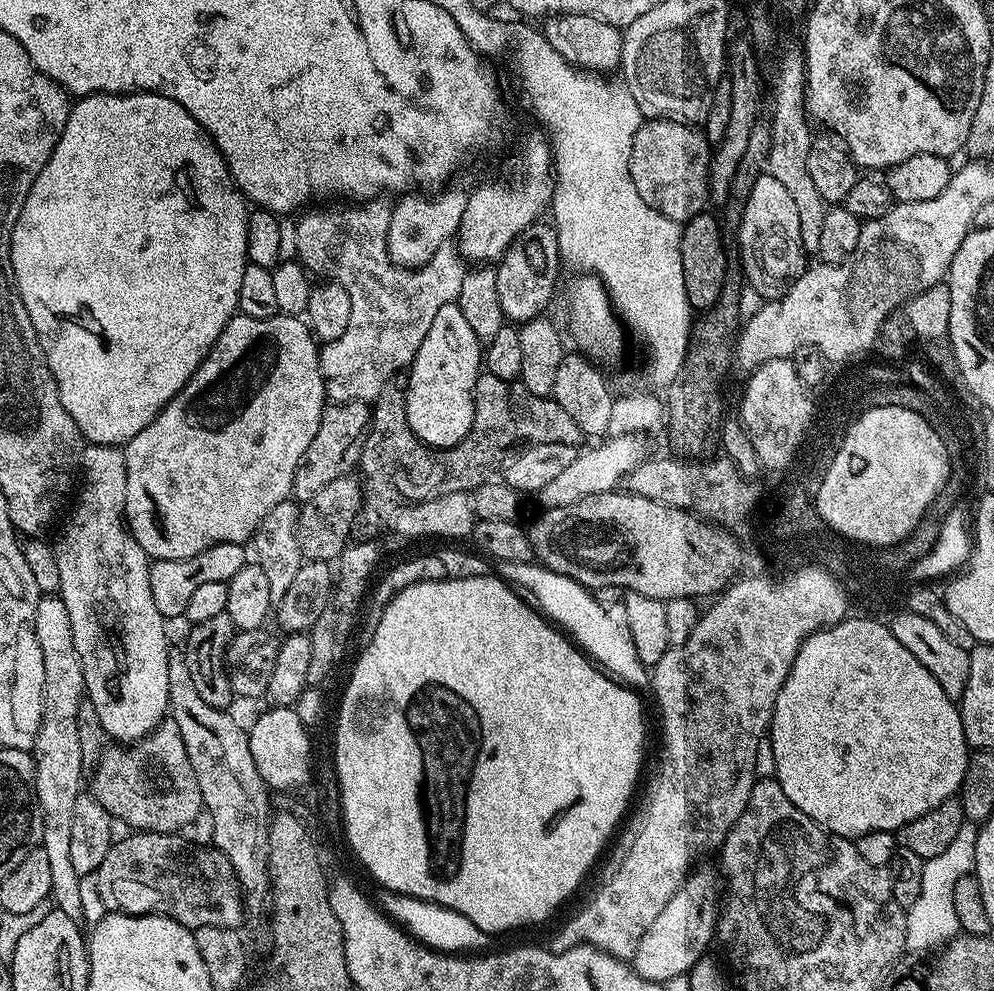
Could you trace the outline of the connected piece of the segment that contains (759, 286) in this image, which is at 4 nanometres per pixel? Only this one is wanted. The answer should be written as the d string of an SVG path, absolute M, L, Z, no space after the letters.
M761 174L758 182L754 182L754 190L750 190L750 198L744 204L738 233L738 260L741 260L743 279L765 301L779 300L806 271L797 207L789 191L769 174Z

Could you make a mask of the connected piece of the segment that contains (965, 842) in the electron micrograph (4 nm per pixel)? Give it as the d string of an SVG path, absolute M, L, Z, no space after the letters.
M965 823L954 842L950 843L938 857L925 859L922 874L922 890L918 890L918 898L914 906L906 910L905 949L912 952L928 952L939 949L960 932L958 914L954 914L954 886L958 878L969 875L976 867L976 833L975 823Z

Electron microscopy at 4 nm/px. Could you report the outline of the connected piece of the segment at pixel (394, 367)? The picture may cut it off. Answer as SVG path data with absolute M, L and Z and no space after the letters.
M373 198L363 202L348 202L345 208L316 208L313 212L305 211L303 215L295 221L297 232L297 254L299 263L308 269L309 273L320 275L320 278L327 278L331 283L340 284L346 294L350 294L350 322L346 325L346 330L342 330L342 338L327 341L319 349L320 353L320 373L324 379L324 390L327 399L334 404L353 404L356 400L372 402L372 399L383 390L387 389L393 383L392 375L395 372L403 373L411 365L412 359L418 354L418 346L422 346L422 338L426 338L426 330L430 330L430 322L438 315L438 310L442 306L453 303L458 298L462 290L462 278L466 271L465 261L462 259L459 251L455 247L445 246L439 252L435 252L421 268L399 268L390 258L388 253L388 231L392 221L392 208L389 205L379 204L379 199Z

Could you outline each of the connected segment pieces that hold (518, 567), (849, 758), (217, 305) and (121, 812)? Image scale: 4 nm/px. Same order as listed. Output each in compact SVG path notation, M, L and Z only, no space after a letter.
M501 560L498 568L500 568L501 572L499 572L499 575L505 581L511 582L513 585L521 584L521 586L516 586L523 589L525 593L532 592L533 597L531 596L531 599L539 605L543 615L553 625L563 629L603 671L633 689L641 690L640 688L647 689L649 687L649 669L638 658L638 650L634 650L634 642L630 638L627 627L617 617L616 621L592 597L595 595L585 588L583 584L579 584L576 580L571 580L568 576L552 572L549 568L545 568L536 562L517 564L516 562Z
M855 619L851 624L836 627L836 631L817 631L809 636L800 645L796 660L792 664L792 669L788 671L788 677L772 711L770 739L776 767L774 778L782 786L782 790L786 790L786 798L790 798L790 802L794 802L794 806L798 806L802 814L806 814L819 828L831 832L833 836L855 838L871 832L895 833L912 819L934 809L942 802L953 799L962 786L962 778L966 774L970 755L957 701L951 700L946 690L942 690L942 686L933 686L931 679L926 678L926 666L920 665L906 650L906 646L902 646L902 642L894 638L887 623L879 624L876 620L878 619Z
M129 92L127 94L93 94L77 99L71 105L66 118L66 126L62 130L46 166L42 166L38 178L34 178L26 202L18 214L18 222L14 226L12 241L10 242L10 258L12 259L12 273L16 279L16 288L20 291L20 297L26 306L26 314L30 314L30 322L34 326L36 337L42 346L46 362L58 382L58 394L62 398L62 406L66 406L66 414L70 414L70 418L74 418L74 422L85 441L113 446L127 445L128 441L134 438L134 434L138 434L143 428L150 426L150 422L154 422L156 415L184 389L186 382L198 370L200 363L207 358L208 351L214 346L214 342L220 337L228 321L238 312L238 289L242 282L242 270L246 270L246 266L249 264L248 251L246 250L246 226L248 225L249 211L249 201L237 184L232 181L228 163L218 150L218 146L212 141L208 131L178 102L166 98L158 92Z
M170 718L161 720L152 735L142 740L124 747L105 747L91 776L91 795L119 823L129 824L129 829L176 834L194 823L200 812L202 816L202 790L198 790L198 778L190 766L182 734Z

